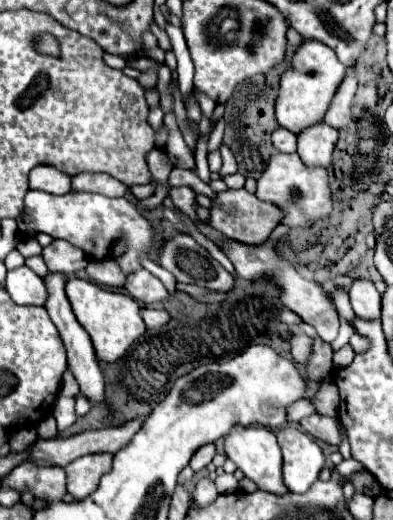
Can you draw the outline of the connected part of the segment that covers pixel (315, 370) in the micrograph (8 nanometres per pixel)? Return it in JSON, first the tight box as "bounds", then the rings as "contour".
{"bounds":[306,340,332,382],"contour":[[[314,340],[310,358],[306,362],[306,376],[308,380],[320,382],[332,372],[332,348],[322,340]]]}

